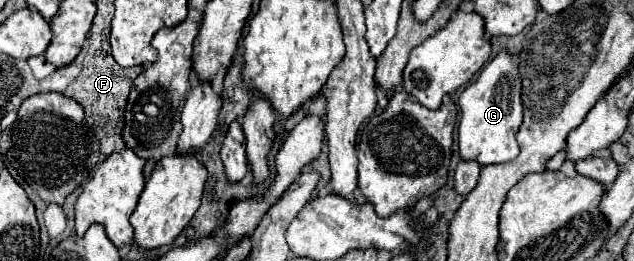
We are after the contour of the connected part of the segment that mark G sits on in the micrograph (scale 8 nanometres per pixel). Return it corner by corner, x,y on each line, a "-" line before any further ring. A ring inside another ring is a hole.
503,49
493,61
489,61
479,77
461,93
459,107
461,107
461,123
459,123
459,153
461,159
473,159
481,165
491,163
507,163
517,159
519,155
519,143
517,143
517,131
523,123
523,105
521,105
521,77
519,77
519,63
515,63
515,55

